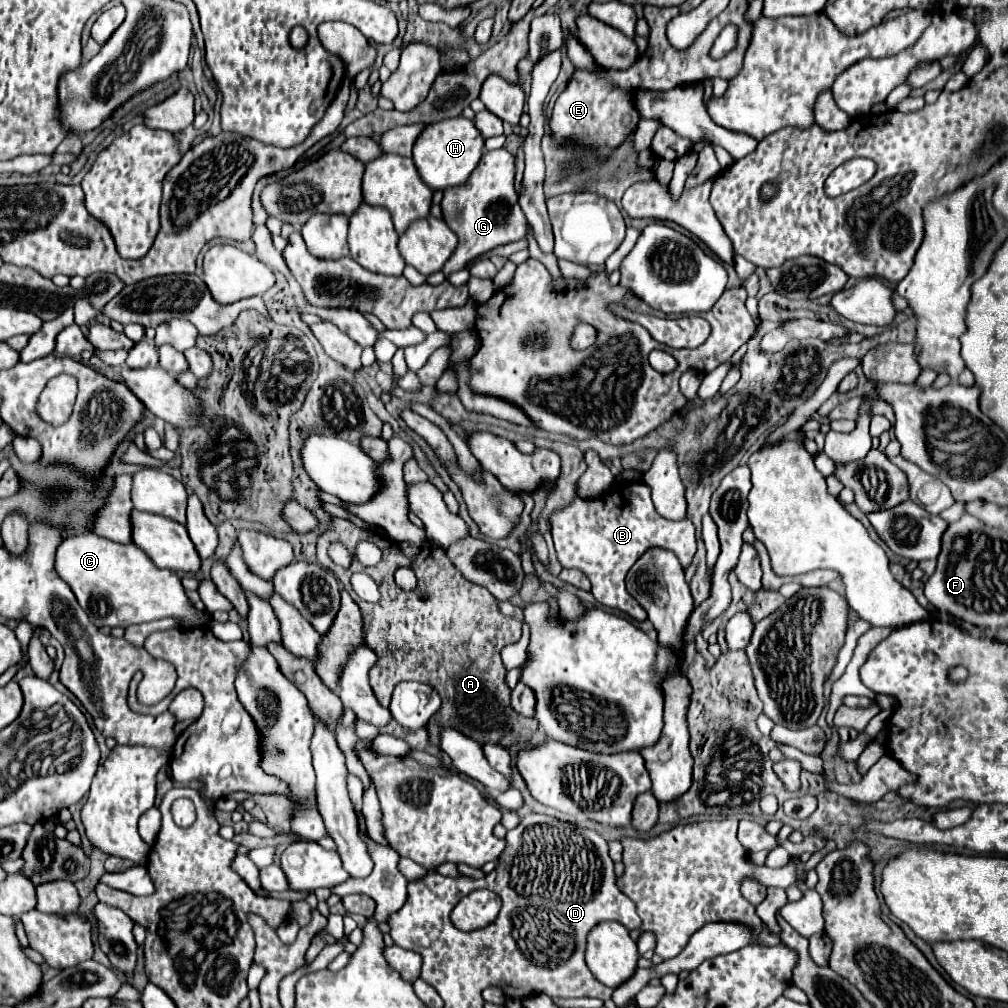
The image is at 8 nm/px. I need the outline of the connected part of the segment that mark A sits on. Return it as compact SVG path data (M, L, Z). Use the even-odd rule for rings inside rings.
M334 519L332 527L318 537L316 553L318 563L328 567L344 583L362 611L364 645L378 657L368 673L368 681L382 707L390 705L396 683L420 681L438 689L442 697L442 709L432 717L432 723L452 727L480 745L494 741L510 747L530 741L532 733L538 729L538 721L522 717L510 707L510 689L504 683L506 671L500 659L502 647L520 639L522 623L516 617L502 615L488 589L466 581L452 561L448 561L448 555L440 545L432 545L432 541L426 539L418 557L408 563L408 557L404 557L398 543L390 541L380 531L360 529L346 519ZM332 541L342 541L350 553L354 553L358 541L374 541L382 551L382 561L376 567L360 563L360 567L352 565L350 569L342 569L328 557L328 545ZM404 565L410 565L416 571L418 587L414 591L404 591L394 583L394 571ZM358 571L368 571L378 583L378 603L366 603L352 591L350 577ZM424 593L428 593L428 599L422 599Z

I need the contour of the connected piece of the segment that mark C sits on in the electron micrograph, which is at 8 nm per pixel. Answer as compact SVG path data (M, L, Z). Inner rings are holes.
M94 533L74 535L58 545L54 567L62 581L72 587L80 607L96 627L128 627L132 623L146 623L164 617L182 619L184 627L206 625L202 611L196 611L190 605L178 575L170 569L156 567L144 551L136 549L132 543L114 543Z

